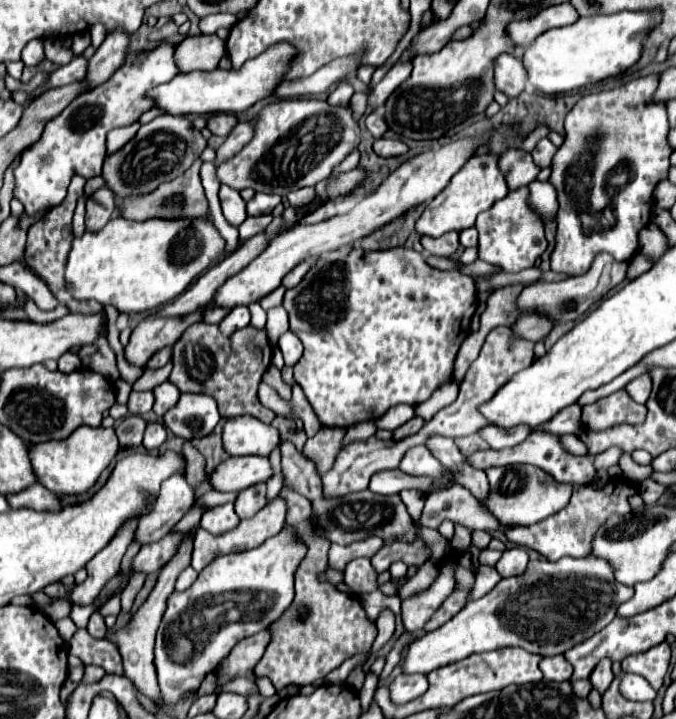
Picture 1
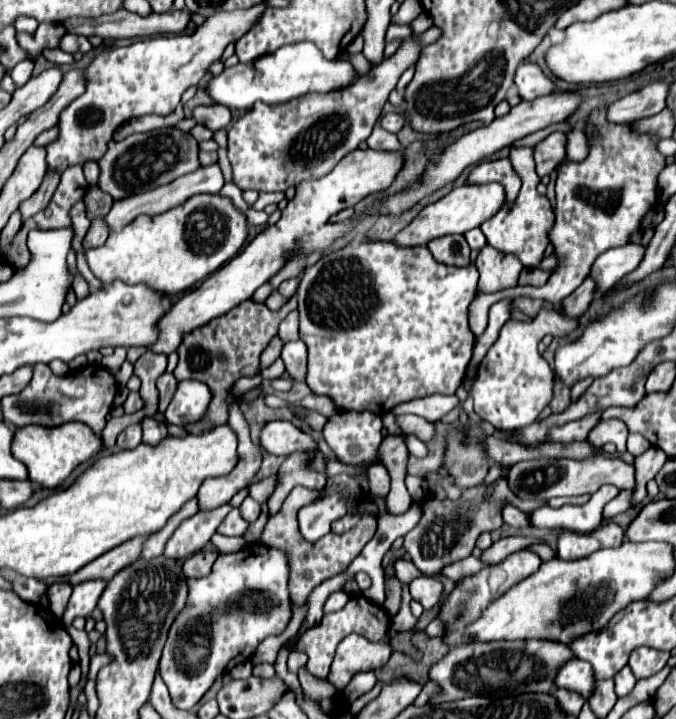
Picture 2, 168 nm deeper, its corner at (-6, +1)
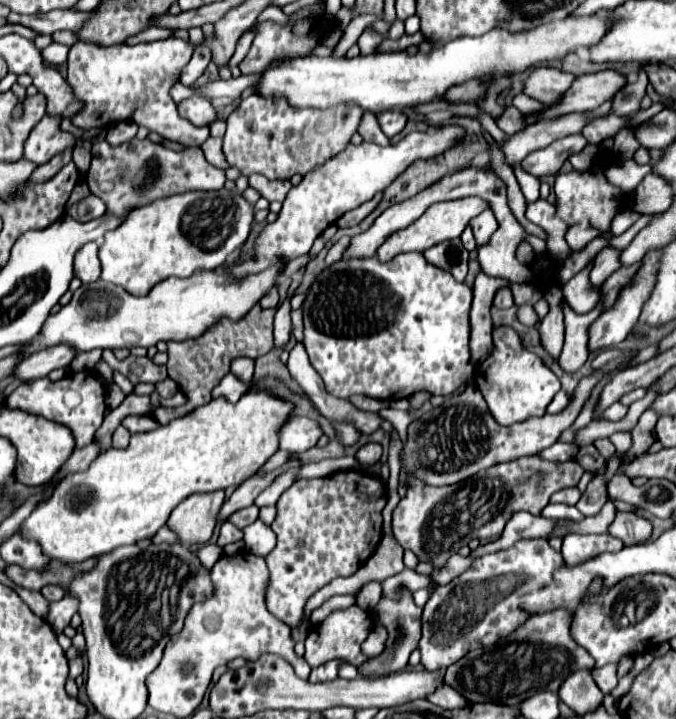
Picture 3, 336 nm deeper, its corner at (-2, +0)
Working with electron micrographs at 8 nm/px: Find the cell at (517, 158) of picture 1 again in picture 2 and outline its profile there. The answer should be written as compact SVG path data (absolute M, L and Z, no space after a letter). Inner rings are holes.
M510 158L482 162L482 164L474 166L468 182L500 182L506 190L508 202L512 202L518 196L518 190L520 190L520 176L514 170Z

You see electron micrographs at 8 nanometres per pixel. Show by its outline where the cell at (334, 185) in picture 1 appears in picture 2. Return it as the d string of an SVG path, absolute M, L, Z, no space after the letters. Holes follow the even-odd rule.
M358 148L358 150L350 152L346 158L342 158L342 162L338 162L338 166L330 174L326 174L314 182L302 182L302 186L296 188L296 196L282 210L282 218L276 224L266 226L236 258L232 258L220 270L210 274L202 284L198 284L196 288L186 292L158 320L158 340L154 344L150 344L148 350L156 352L156 354L170 354L180 346L180 342L186 334L190 334L192 330L208 324L210 320L214 320L222 314L226 314L228 310L232 310L240 302L252 298L254 290L260 288L272 274L276 274L280 270L278 254L282 254L282 250L286 250L286 246L290 246L290 242L296 242L298 238L312 234L314 230L324 226L330 220L330 216L334 216L336 212L340 212L344 208L358 204L368 194L388 188L392 184L392 180L396 178L400 166L402 166L402 152L386 154L386 152L376 152L370 148L368 150Z

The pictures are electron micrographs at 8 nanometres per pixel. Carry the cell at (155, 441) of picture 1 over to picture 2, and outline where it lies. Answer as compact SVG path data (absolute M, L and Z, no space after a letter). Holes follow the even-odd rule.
M144 418L140 424L142 424L142 430L144 430L144 442L146 444L156 446L156 444L160 444L168 436L166 424L160 424L154 418Z

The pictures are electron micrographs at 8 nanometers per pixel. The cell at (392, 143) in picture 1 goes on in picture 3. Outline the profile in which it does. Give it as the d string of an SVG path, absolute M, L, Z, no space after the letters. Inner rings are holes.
M366 111L362 115L362 121L358 125L358 133L364 141L372 141L376 145L390 145L390 139L382 133L382 129L378 127L378 121L376 121L376 115Z

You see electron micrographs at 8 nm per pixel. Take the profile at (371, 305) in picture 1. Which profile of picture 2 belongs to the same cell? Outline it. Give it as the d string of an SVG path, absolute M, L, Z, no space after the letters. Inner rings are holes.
M358 240L346 244L338 252L330 252L322 256L318 262L308 264L302 272L302 280L298 286L298 312L300 312L300 340L308 346L308 372L306 372L306 384L314 394L328 396L338 412L372 412L378 416L386 416L392 412L394 406L402 402L410 402L420 396L430 394L454 394L460 386L466 366L472 358L474 348L474 334L468 326L468 306L476 298L476 282L478 282L478 268L474 264L470 266L446 266L434 260L430 250L426 246L396 246L394 242L372 242L372 240Z

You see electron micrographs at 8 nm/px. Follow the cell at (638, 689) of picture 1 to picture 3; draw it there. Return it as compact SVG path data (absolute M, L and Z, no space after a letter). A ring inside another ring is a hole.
M606 665L606 667L592 669L592 677L594 677L594 681L596 681L596 685L600 687L602 693L610 693L618 683L616 665Z

